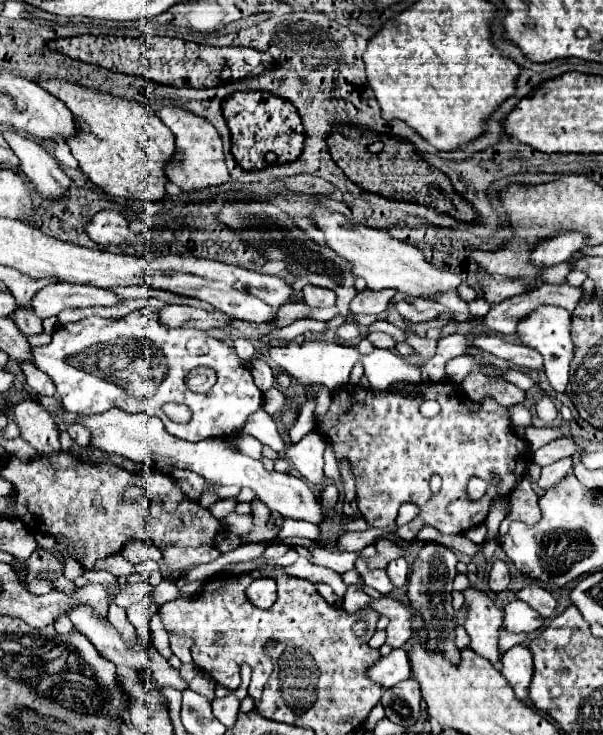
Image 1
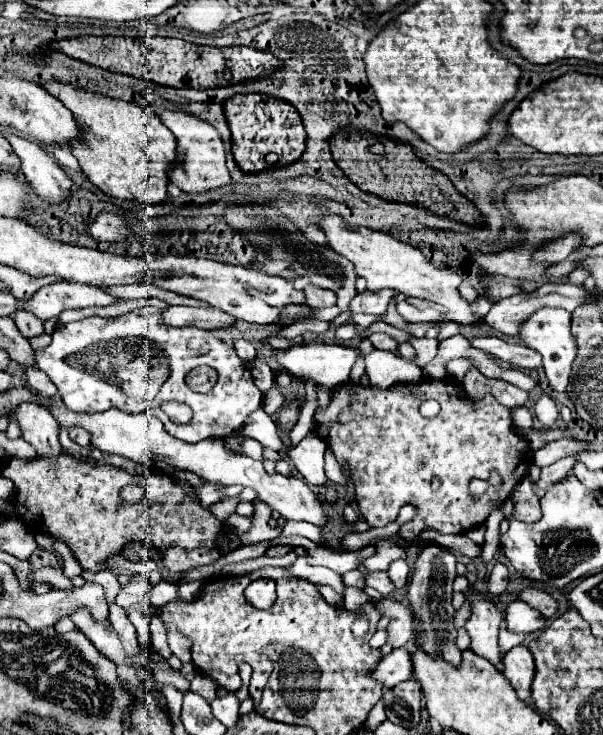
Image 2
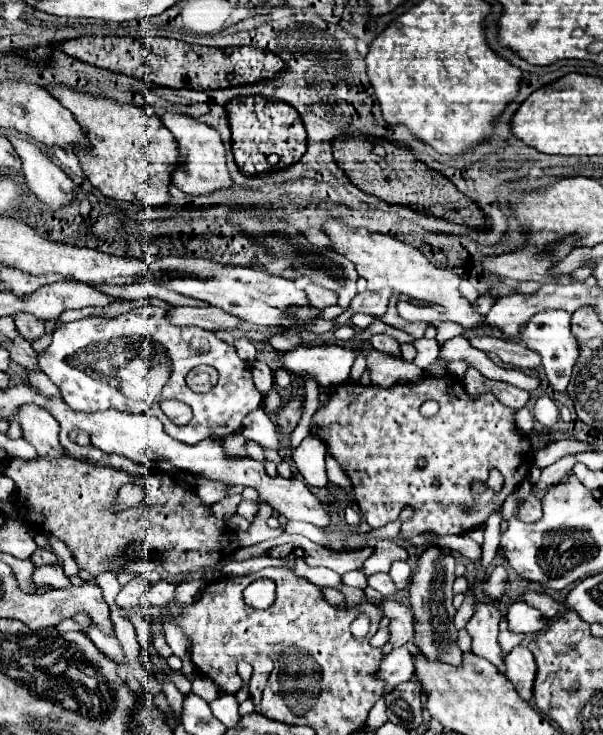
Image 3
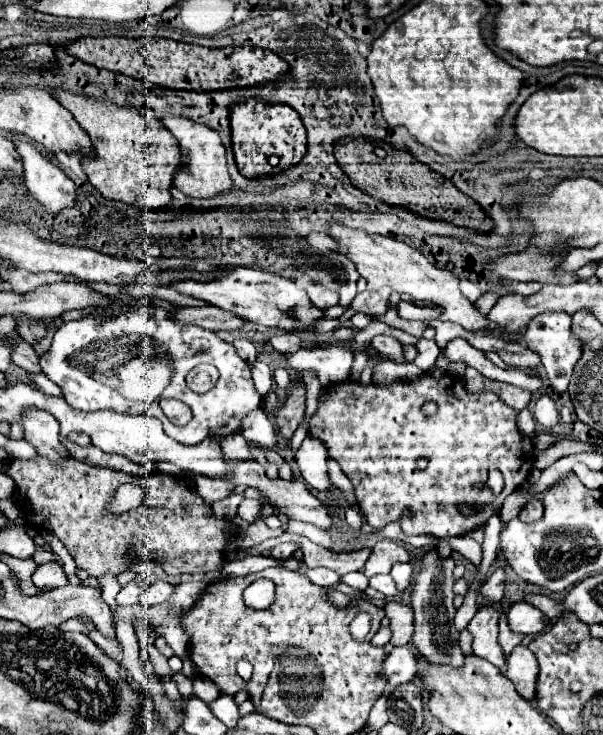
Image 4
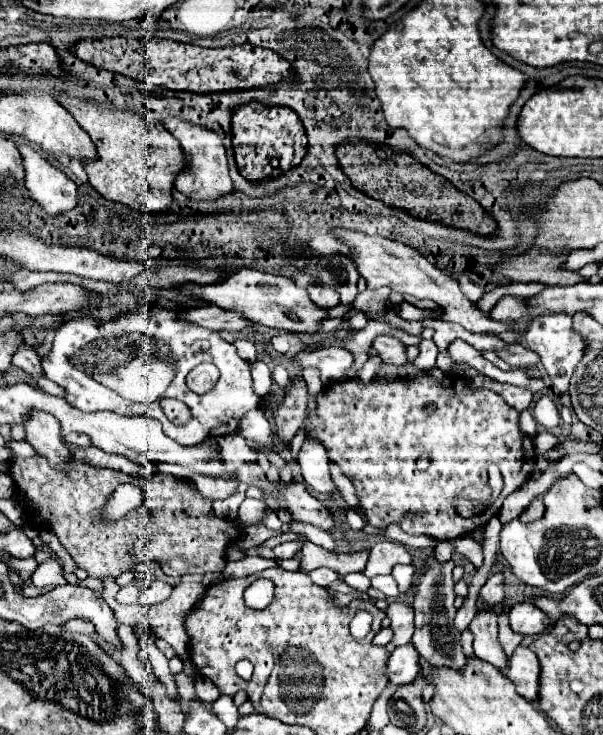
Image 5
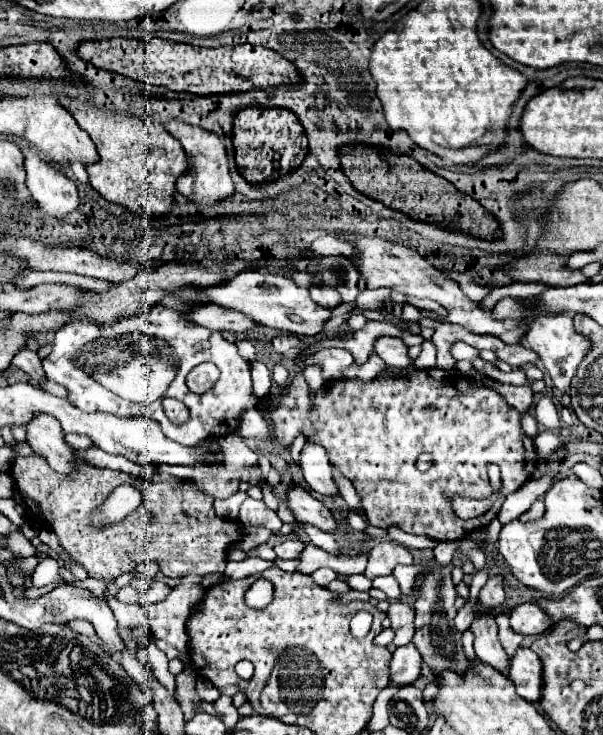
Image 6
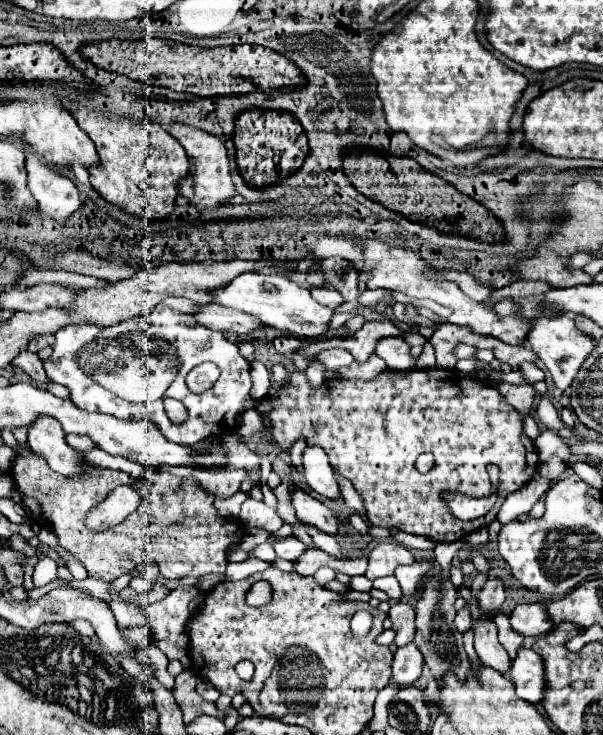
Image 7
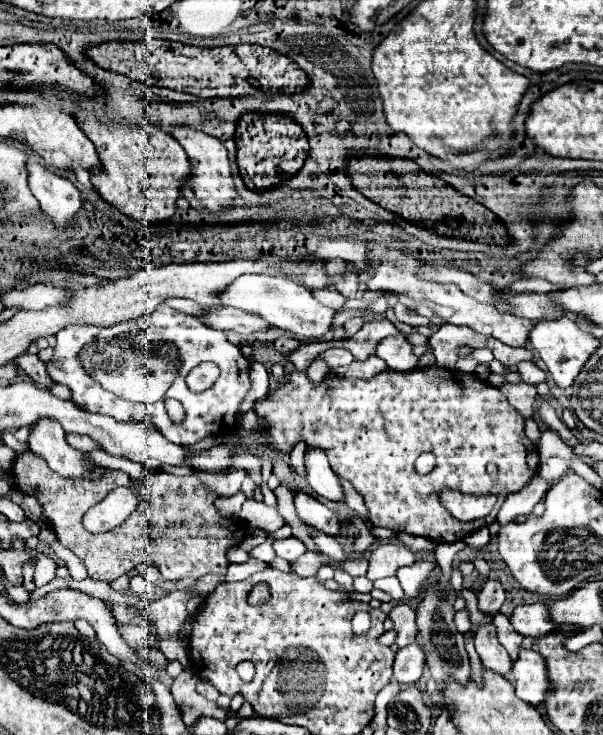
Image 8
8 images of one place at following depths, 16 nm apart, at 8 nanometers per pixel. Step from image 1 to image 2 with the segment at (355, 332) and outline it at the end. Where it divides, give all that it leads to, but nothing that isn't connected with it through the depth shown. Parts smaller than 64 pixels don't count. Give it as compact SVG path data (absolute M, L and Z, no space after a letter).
M352 322L341 325L335 332L336 339L340 341L347 341L358 336L358 327Z

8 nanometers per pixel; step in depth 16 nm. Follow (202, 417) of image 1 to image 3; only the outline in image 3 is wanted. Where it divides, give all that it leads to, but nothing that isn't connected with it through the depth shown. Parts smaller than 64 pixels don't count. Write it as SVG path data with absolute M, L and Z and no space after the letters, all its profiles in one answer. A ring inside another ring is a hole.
M150 304L116 318L90 316L60 324L50 348L38 354L40 370L60 388L64 402L78 412L114 408L118 412L140 414L140 402L144 402L162 420L164 430L184 444L198 444L206 438L226 438L228 434L236 434L248 412L262 404L262 394L252 382L248 362L236 354L234 346L216 338L214 332L196 326L174 326L166 322L164 312L166 306L154 308ZM172 360L190 368L198 364L212 364L220 372L218 384L210 390L214 400L198 400L196 406L192 406L194 418L186 426L172 424L160 412L158 404L154 404L172 376Z

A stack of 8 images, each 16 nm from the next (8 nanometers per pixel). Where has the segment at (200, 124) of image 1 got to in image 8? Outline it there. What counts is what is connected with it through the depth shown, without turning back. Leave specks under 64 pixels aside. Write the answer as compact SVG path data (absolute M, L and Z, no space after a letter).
M174 126L170 132L180 142L180 146L186 150L190 166L192 166L192 176L186 180L186 186L182 188L182 196L188 200L188 204L196 210L208 208L212 212L234 208L236 206L234 200L238 198L238 192L232 182L232 170L230 170L228 152L224 144L218 138L206 136L204 132L196 132L194 128Z

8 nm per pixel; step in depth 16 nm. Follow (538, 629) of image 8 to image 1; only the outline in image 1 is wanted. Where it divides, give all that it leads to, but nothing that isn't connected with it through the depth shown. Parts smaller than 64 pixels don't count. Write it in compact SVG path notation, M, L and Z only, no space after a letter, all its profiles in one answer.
M512 600L504 610L504 626L508 632L534 632L544 626L544 620L526 602Z

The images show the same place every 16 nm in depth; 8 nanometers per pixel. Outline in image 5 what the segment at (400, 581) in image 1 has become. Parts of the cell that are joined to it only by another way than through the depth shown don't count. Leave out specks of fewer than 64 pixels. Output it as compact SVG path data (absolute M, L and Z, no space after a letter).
M398 564L398 566L392 570L392 576L396 578L398 588L400 588L402 594L408 594L408 592L412 590L412 586L414 586L414 578L416 578L418 572L420 572L420 566L414 566L414 564L410 564L410 566L406 566L406 564Z

